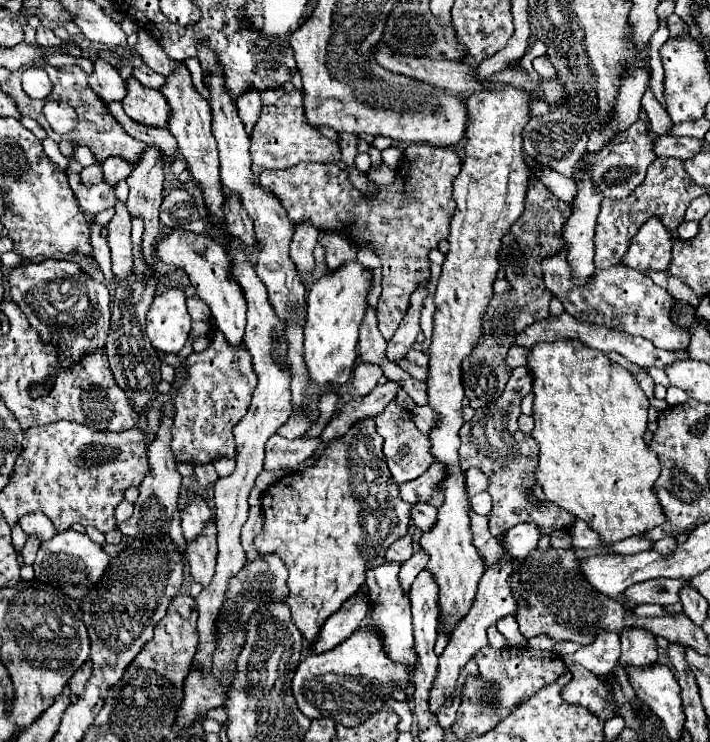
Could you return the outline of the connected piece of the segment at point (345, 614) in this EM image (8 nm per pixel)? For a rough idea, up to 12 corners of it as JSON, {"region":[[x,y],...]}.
{"region":[[350,597],[326,619],[310,653],[340,645],[362,625],[366,597]]}

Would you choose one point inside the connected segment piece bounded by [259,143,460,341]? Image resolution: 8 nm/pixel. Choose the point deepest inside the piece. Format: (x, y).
(406, 220)

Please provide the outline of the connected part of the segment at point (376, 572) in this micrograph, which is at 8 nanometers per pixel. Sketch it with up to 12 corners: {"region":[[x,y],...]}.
{"region":[[394,561],[366,571],[376,607],[364,623],[392,661],[412,669],[410,599]]}

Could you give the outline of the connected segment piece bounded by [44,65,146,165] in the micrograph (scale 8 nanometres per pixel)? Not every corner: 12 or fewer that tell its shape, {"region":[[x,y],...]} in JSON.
{"region":[[76,65],[44,69],[48,99],[72,105],[78,127],[64,139],[90,147],[98,163],[136,165],[146,145],[110,117]]}

